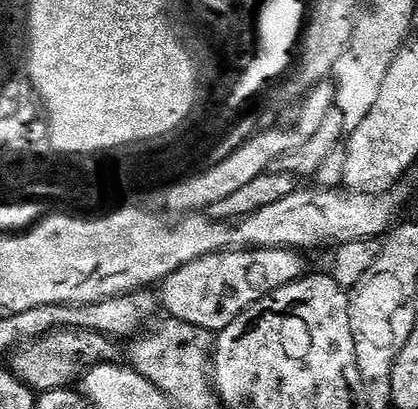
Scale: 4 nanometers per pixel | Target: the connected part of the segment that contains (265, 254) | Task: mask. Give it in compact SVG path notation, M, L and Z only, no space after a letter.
M234 249L222 253L211 253L202 259L194 259L194 263L186 263L178 272L164 278L158 289L158 301L169 318L182 323L194 323L194 327L202 327L219 331L230 327L242 311L246 311L254 303L258 303L274 290L298 281L305 276L303 252L295 249Z

